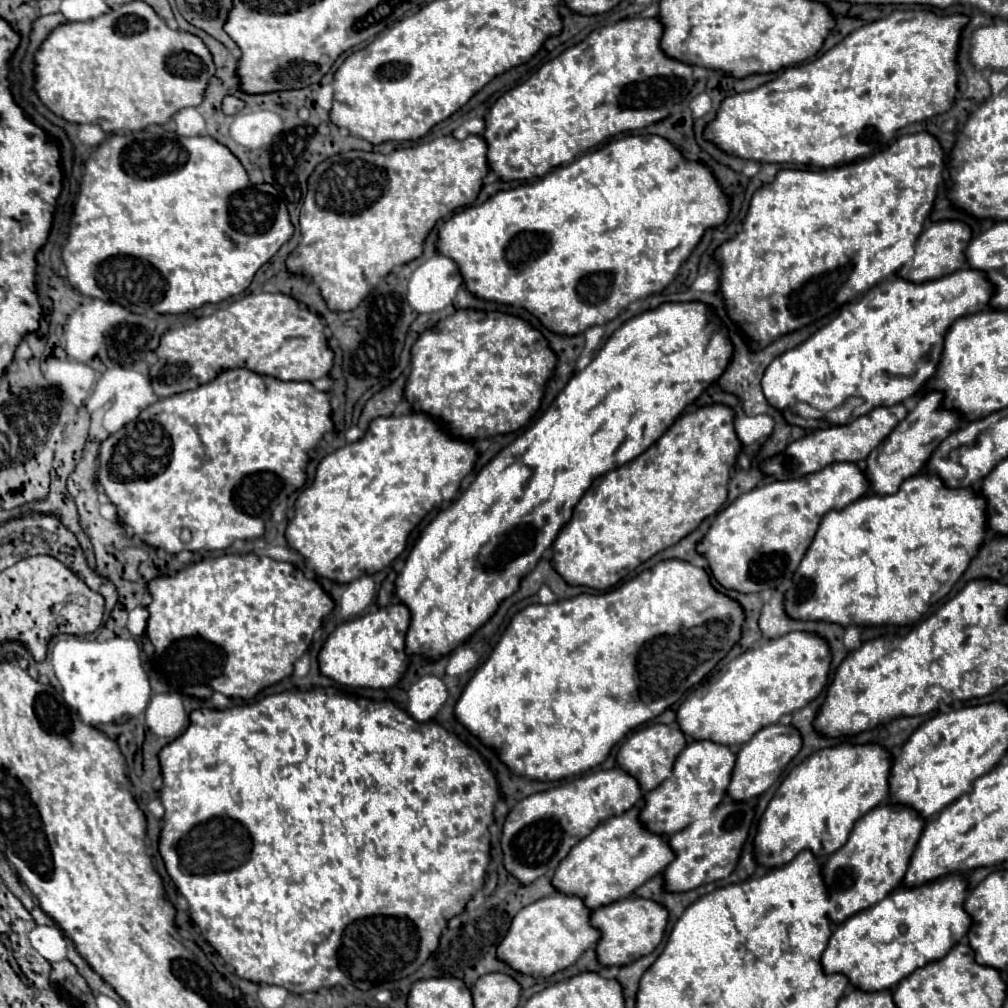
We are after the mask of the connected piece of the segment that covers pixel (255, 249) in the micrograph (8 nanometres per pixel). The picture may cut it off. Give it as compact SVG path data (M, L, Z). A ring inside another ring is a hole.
M148 128L148 130L128 132L128 134L114 134L108 142L100 144L96 152L86 160L84 178L82 178L80 194L76 202L76 212L70 226L70 236L62 248L62 260L68 268L70 284L78 292L90 298L116 302L132 312L144 312L146 308L154 308L158 314L182 314L188 310L196 310L204 304L218 304L230 296L242 294L252 284L252 278L258 272L258 268L264 266L280 250L280 246L292 238L292 234L294 234L294 226L290 222L286 204L280 200L276 188L272 184L252 186L244 166L224 144L220 144L210 136L186 138L176 132L166 132L162 128Z

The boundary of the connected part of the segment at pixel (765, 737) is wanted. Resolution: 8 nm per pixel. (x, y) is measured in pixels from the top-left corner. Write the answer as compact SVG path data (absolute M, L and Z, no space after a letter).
M772 724L762 728L762 732L756 732L750 742L742 744L738 750L738 760L732 772L732 782L728 786L728 794L734 800L750 800L754 796L760 796L766 792L784 772L788 762L800 752L802 748L802 734L792 726L782 726L782 724Z

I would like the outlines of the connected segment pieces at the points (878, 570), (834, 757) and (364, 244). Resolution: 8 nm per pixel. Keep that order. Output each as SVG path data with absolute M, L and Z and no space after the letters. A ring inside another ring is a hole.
M920 472L918 476L904 480L896 494L868 494L868 496L856 500L854 504L846 506L844 510L828 512L822 518L816 538L814 538L812 546L808 548L802 564L798 566L798 572L794 574L792 588L786 592L786 612L790 612L790 616L794 616L798 620L830 620L830 622L836 622L842 626L850 626L850 624L884 626L884 624L914 624L914 622L918 622L938 600L942 600L952 590L956 580L968 568L970 560L978 554L978 550L984 542L984 536L986 536L986 524L988 524L986 510L988 510L986 498L980 492L976 492L974 488L950 488L942 482L940 476L936 476L932 472Z
M842 742L838 746L822 748L814 752L810 758L806 758L802 764L792 768L792 772L784 778L784 782L780 784L778 792L774 794L766 812L760 818L758 834L754 838L758 864L778 868L794 860L794 856L798 856L802 850L812 850L818 860L826 860L842 844L846 844L854 822L862 818L866 812L870 812L872 808L876 808L878 804L882 804L884 798L888 798L890 768L892 768L892 756L884 746L852 744L852 742Z
M448 134L408 148L392 147L388 153L352 150L324 160L310 176L300 212L302 242L288 256L288 270L310 276L320 288L328 308L334 308L334 312L354 310L394 266L420 258L424 240L438 220L478 198L484 178L490 172L486 152L488 144L482 136L472 134L458 140Z

